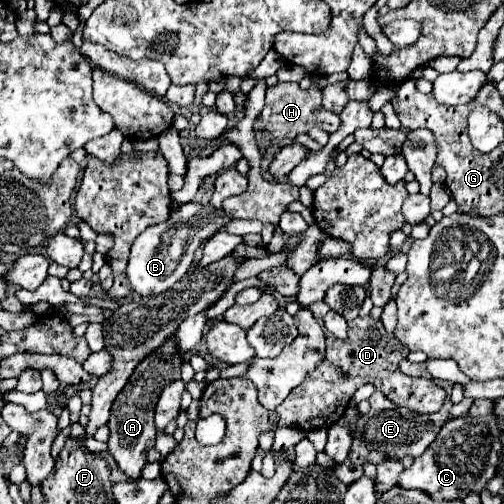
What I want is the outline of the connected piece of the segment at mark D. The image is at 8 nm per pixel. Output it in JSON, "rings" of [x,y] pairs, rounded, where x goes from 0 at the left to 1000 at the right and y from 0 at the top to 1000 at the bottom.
{"rings":[[[708,629],[692,641],[692,673],[669,673],[661,665],[649,669],[649,696],[641,720],[609,740],[605,756],[573,780],[573,788],[546,812],[554,823],[554,843],[565,847],[593,847],[605,855],[617,851],[649,851],[661,843],[661,835],[673,835],[688,812],[688,800],[696,796],[700,780],[724,764],[744,764],[748,776],[756,776],[772,796],[780,796],[792,808],[808,808],[819,819],[843,823],[863,819],[875,812],[883,776],[863,764],[851,752],[823,752],[808,748],[792,736],[792,716],[812,704],[812,692],[788,677],[784,665],[768,661],[760,641],[748,633]]]}

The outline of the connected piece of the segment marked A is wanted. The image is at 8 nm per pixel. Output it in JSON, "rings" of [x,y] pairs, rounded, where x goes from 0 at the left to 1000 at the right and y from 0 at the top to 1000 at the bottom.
{"rings":[[[339,669],[327,685],[319,685],[319,692],[312,692],[308,700],[300,700],[296,708],[288,708],[288,716],[280,716],[280,724],[268,732],[264,748],[256,752],[256,764],[248,764],[248,772],[236,780],[232,796],[224,800],[220,812],[220,827],[216,827],[216,899],[228,907],[236,931],[260,946],[260,950],[276,950],[280,935],[292,919],[292,895],[300,887],[308,887],[308,839],[304,839],[304,815],[308,804],[315,796],[319,772],[327,772],[327,764],[335,764],[335,756],[347,756],[351,748],[359,748],[359,720],[363,708],[347,696],[347,673]]]}

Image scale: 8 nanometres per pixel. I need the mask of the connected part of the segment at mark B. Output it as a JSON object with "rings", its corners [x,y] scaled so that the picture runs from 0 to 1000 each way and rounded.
{"rings":[[[363,403],[351,419],[335,427],[331,438],[300,446],[288,454],[260,490],[260,510],[252,526],[252,550],[280,589],[315,585],[339,573],[375,534],[391,490],[403,478],[415,478],[438,450],[446,450],[458,431],[442,415],[427,415],[419,403]]]}

